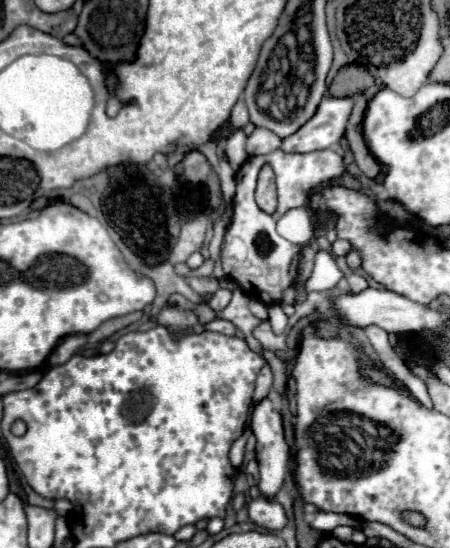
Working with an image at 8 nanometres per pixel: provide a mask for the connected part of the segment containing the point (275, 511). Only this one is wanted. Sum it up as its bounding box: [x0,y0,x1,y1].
[248,498,288,530]

